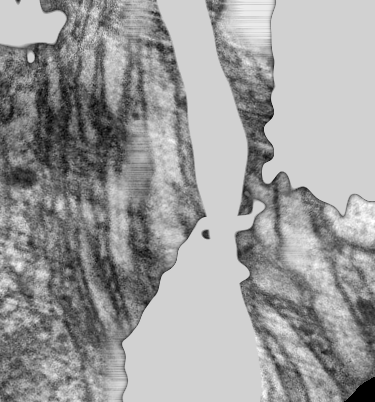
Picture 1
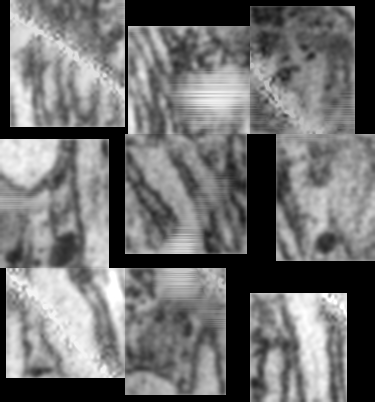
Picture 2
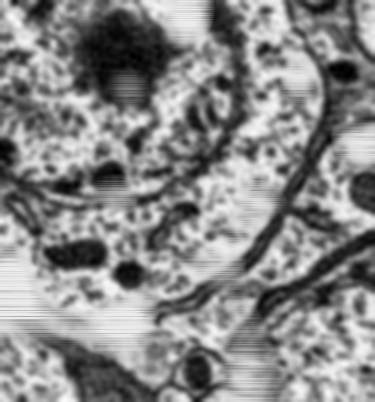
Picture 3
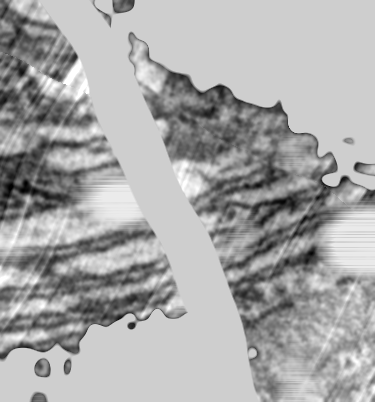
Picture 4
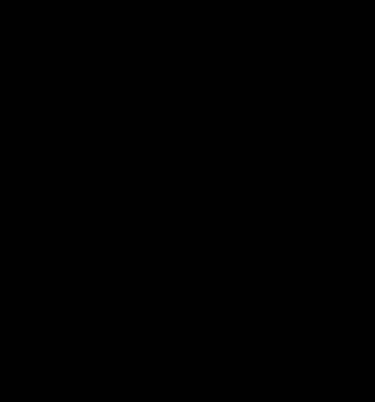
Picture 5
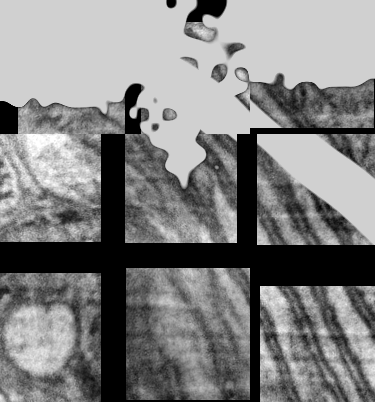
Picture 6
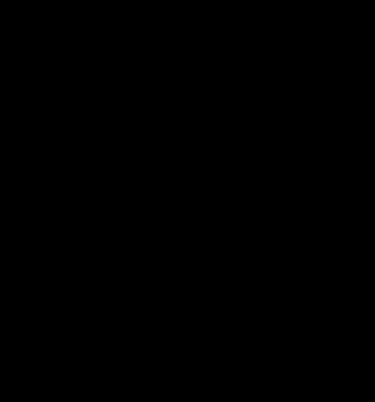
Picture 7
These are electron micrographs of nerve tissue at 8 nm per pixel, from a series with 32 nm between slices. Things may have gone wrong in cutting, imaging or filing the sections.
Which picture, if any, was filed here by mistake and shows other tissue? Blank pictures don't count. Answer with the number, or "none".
3

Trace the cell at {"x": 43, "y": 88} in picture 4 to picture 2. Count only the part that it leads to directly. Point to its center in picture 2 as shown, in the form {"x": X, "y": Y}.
{"x": 24, "y": 147}

